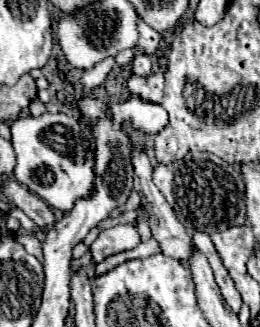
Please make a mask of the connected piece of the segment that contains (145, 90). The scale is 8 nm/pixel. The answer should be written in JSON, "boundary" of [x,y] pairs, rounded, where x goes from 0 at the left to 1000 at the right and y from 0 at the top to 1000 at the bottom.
{"boundary":[[[615,168],[608,180],[615,211],[592,223],[592,229],[569,229],[569,235],[531,235],[531,229],[500,229],[485,260],[500,266],[500,284],[508,291],[531,291],[562,309],[585,309],[585,315],[615,315],[623,309],[623,272],[631,272],[631,223],[638,223],[638,205],[646,205],[646,174],[638,168]]]}

